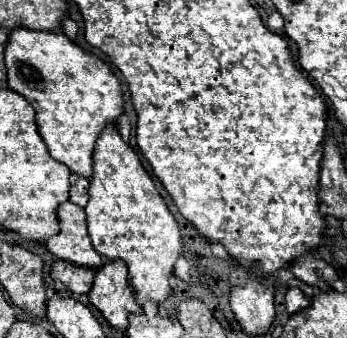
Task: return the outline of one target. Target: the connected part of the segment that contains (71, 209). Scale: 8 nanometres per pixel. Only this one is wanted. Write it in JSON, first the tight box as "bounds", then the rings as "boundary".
{"bounds":[45,201,105,269],"boundary":[[[65,201],[57,213],[59,213],[61,233],[55,237],[49,237],[49,241],[45,241],[45,247],[57,259],[63,259],[67,263],[101,269],[105,265],[105,259],[97,255],[95,249],[91,247],[87,225],[85,225],[85,211],[75,203]]]}

